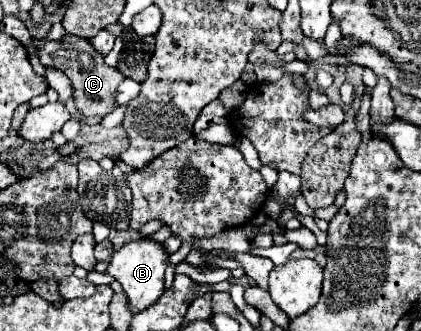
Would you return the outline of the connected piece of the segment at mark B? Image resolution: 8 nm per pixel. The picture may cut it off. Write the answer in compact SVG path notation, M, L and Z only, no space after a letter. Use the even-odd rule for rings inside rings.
M137 239L137 243L127 243L123 249L119 249L107 267L107 275L117 279L127 295L129 311L131 315L141 313L145 307L151 307L157 303L163 291L163 275L167 269L167 253L163 253L161 243L153 243L147 239ZM149 251L149 253L147 253Z

